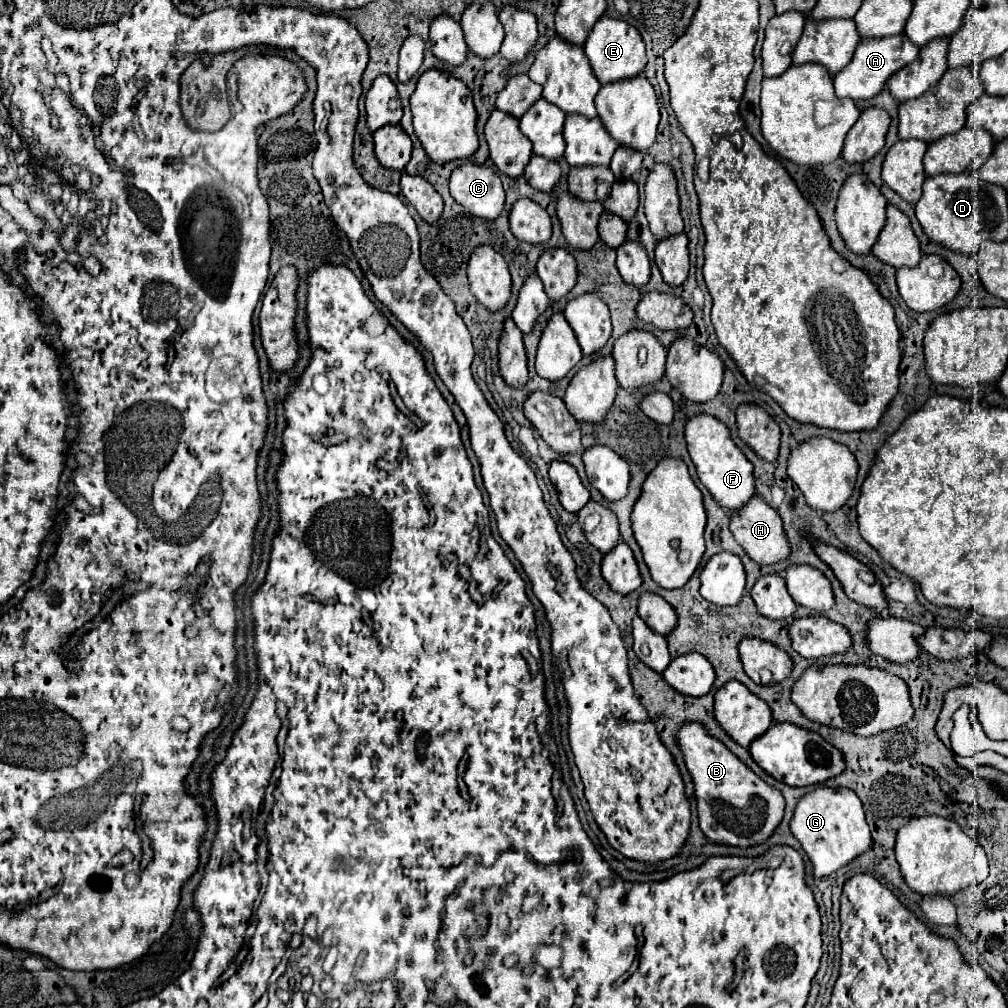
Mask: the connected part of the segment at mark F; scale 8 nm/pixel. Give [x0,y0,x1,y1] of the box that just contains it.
[685,414,755,512]

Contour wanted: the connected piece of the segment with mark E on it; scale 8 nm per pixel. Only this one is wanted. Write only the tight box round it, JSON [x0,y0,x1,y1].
[585,16,647,86]

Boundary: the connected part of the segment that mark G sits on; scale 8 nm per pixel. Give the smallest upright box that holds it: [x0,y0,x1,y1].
[791,786,871,878]

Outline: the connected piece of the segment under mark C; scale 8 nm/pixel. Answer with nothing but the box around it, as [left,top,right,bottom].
[449,162,505,220]

